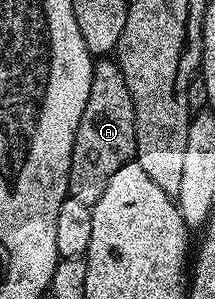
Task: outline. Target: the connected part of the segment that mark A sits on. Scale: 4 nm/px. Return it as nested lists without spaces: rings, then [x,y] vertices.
[[[98,58],[93,64],[87,109],[83,109],[83,117],[75,133],[73,160],[69,170],[69,195],[75,201],[83,201],[83,205],[92,207],[95,201],[99,201],[103,189],[107,189],[107,181],[111,181],[115,169],[130,162],[136,154],[135,113],[127,81],[123,81],[123,73],[112,58]]]

